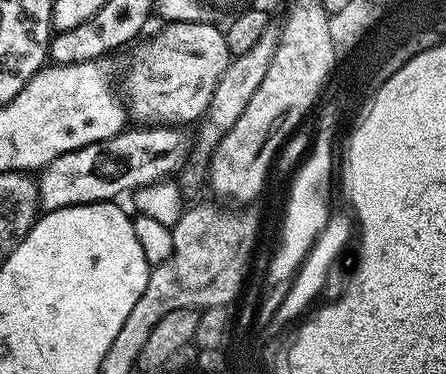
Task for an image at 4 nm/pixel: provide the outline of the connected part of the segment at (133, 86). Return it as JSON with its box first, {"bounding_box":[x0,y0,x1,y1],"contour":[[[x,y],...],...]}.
{"bounding_box":[118,22,230,128],"contour":[[[170,22],[160,27],[161,30],[153,38],[145,37],[127,51],[128,63],[124,66],[124,79],[120,86],[118,82],[118,90],[127,117],[136,121],[133,123],[144,128],[180,128],[183,122],[195,123],[203,118],[218,80],[222,72],[226,72],[230,55],[224,34],[216,26]]]}

